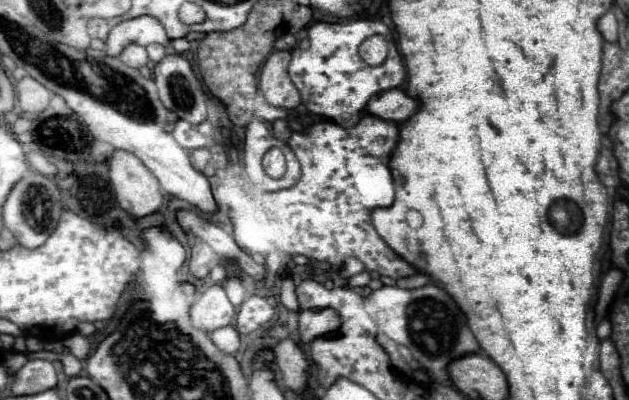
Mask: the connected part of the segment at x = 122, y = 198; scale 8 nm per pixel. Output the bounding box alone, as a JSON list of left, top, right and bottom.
[109,149,163,217]

